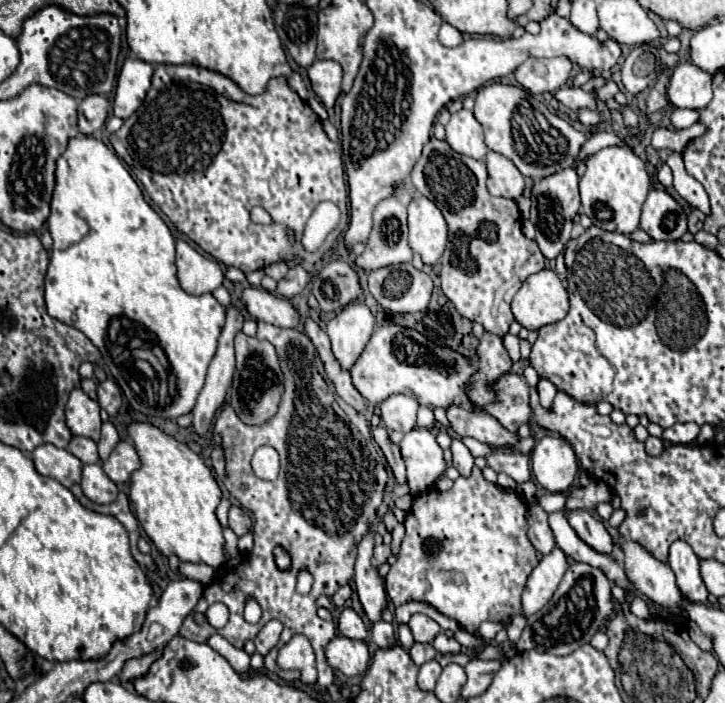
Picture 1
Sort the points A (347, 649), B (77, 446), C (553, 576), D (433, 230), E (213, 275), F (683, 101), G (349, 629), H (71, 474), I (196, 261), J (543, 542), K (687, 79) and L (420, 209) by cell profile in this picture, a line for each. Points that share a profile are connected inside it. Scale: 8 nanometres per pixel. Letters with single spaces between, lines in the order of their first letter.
A
B
C
D L
E I
F K
G
H
J

